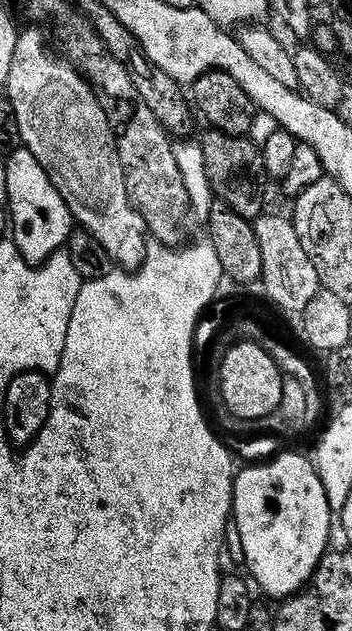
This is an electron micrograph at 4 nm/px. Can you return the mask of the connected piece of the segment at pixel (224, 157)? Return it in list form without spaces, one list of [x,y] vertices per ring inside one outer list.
[[[215,128],[208,130],[209,134],[205,138],[200,138],[199,144],[203,151],[203,159],[207,167],[207,179],[209,186],[213,188],[213,196],[216,200],[222,201],[235,215],[243,215],[243,219],[256,222],[257,218],[266,212],[265,209],[265,181],[267,174],[265,171],[265,154],[248,137],[236,137],[221,133]]]

